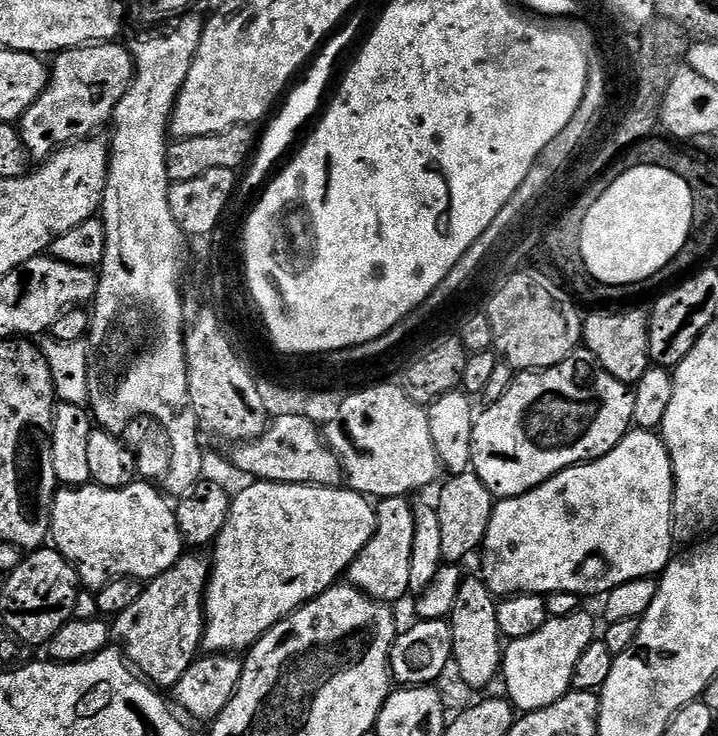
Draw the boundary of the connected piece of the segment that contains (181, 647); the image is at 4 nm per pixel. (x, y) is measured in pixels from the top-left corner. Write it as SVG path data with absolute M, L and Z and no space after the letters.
M185 554L180 557L166 574L158 574L158 578L145 583L142 594L129 606L122 610L120 615L111 621L113 641L122 649L129 665L143 679L151 682L157 689L175 689L178 678L190 670L190 666L201 655L204 643L204 626L206 617L204 614L204 593L208 591L210 577L210 564L200 554Z

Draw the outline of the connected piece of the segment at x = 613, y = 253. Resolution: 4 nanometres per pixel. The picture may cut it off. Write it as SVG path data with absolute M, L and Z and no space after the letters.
M638 166L622 174L622 178L618 178L618 182L614 182L614 186L610 186L594 206L590 206L586 222L582 222L582 258L586 262L586 270L590 270L592 277L603 284L619 288L643 285L645 280L669 264L682 246L686 246L686 238L695 219L692 187L682 177L658 166Z

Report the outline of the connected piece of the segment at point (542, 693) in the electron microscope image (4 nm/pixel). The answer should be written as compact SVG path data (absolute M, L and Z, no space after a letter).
M581 610L551 617L546 626L530 634L530 638L511 641L504 650L502 684L504 680L504 688L508 691L505 693L513 708L521 713L542 710L573 691L574 666L578 666L582 650L586 650L586 646L590 646L597 636L595 618L587 610Z

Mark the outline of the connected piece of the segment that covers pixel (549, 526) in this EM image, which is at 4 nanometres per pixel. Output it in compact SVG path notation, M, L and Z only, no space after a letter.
M629 430L622 438L622 442L618 442L618 446L614 446L614 450L610 450L610 454L606 454L597 460L589 460L587 464L575 464L572 468L562 470L557 476L550 477L544 484L540 484L526 494L511 496L508 500L499 501L492 509L490 526L486 530L484 544L487 547L483 549L483 552L485 552L482 576L487 581L488 589L497 598L519 596L521 592L539 592L541 594L573 592L575 596L587 598L587 596L594 595L595 592L606 594L631 580L659 577L674 555L674 541L672 539L672 459L668 453L668 448L655 431Z

